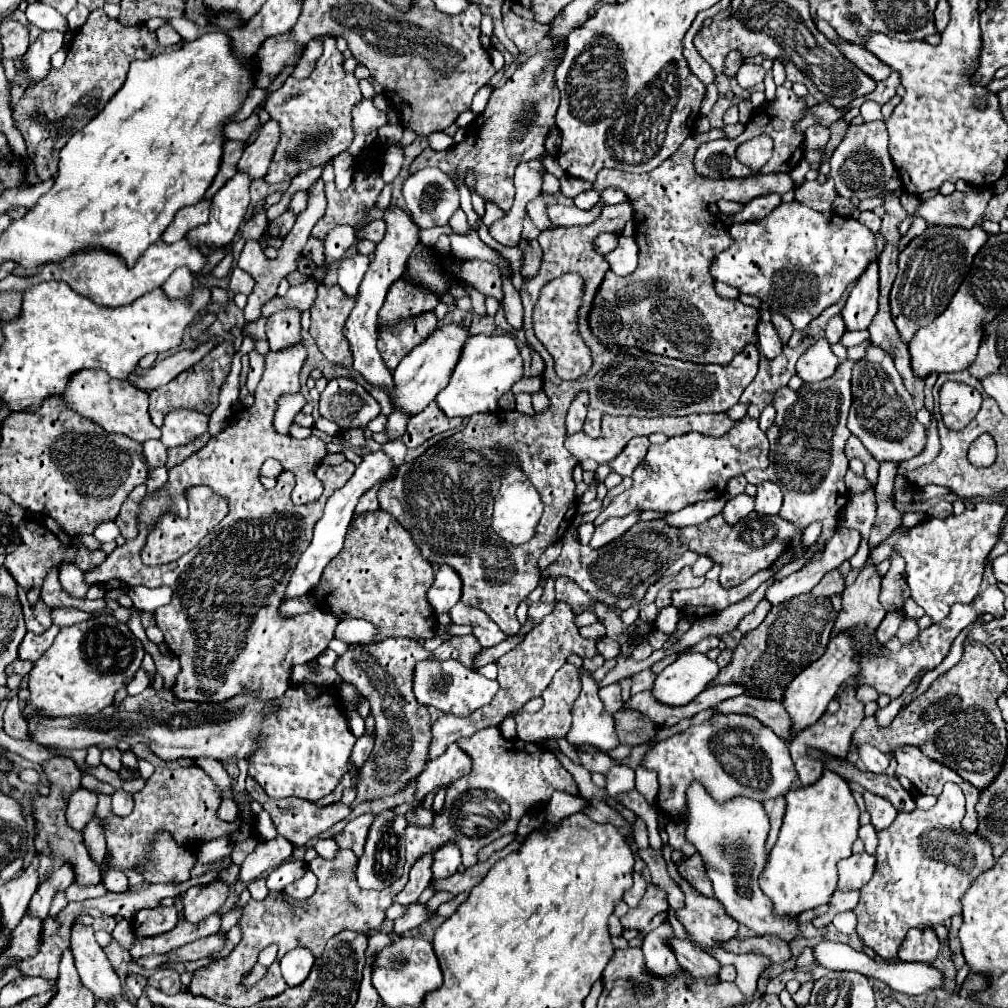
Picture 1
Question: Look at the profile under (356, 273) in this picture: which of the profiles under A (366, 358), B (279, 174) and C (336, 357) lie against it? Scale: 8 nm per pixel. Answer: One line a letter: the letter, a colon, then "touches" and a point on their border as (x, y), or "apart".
A: touches (362, 279)
B: apart
C: touches (344, 291)

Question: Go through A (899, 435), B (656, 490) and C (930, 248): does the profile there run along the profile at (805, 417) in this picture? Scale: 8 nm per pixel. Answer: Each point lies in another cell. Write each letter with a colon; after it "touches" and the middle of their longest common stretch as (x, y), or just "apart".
A: touches (851, 399)
B: touches (770, 456)
C: apart

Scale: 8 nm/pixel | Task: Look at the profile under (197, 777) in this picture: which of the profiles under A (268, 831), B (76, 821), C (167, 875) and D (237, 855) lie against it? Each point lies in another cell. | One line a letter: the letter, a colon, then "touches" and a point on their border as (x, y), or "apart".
A: touches (253, 825)
B: touches (96, 805)
C: touches (155, 838)
D: touches (244, 840)

